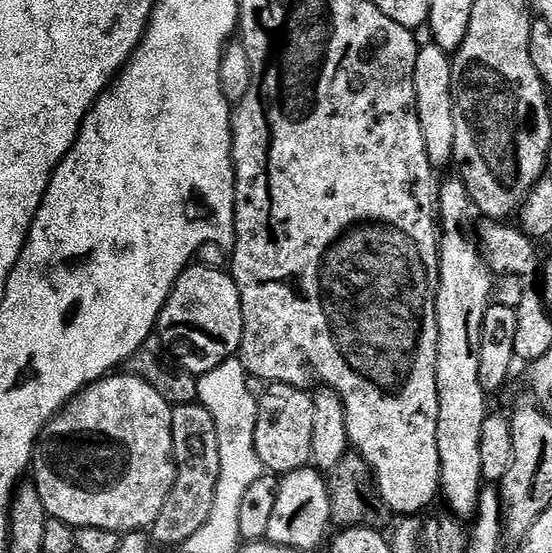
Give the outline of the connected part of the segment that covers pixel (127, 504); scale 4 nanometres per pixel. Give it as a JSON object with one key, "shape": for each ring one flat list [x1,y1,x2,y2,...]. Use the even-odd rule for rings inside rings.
{"shape":[[109,374,103,380,95,380,93,384,89,384,87,388,83,388,79,394,73,396,65,404,63,410,41,430,32,451,30,480,38,490,38,498,42,498,42,506,46,506,51,519,66,522,74,530,77,528,101,528,127,534,151,529,152,523,162,511,162,506,166,506,166,498,176,481,176,461,172,459,173,405,168,404,166,398,162,398,162,394,158,394,158,390,154,390,154,386,150,386,150,382,142,382,142,378,131,374,116,375,120,374]]}

